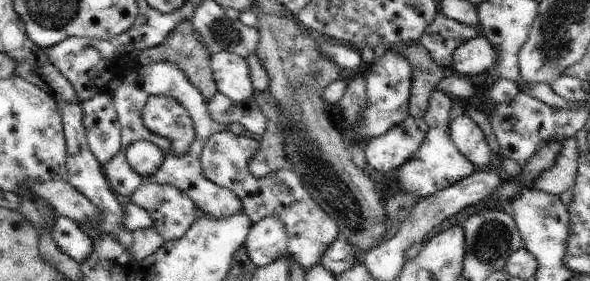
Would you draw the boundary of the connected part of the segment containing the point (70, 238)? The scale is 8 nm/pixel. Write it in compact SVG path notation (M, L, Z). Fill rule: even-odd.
M59 217L52 227L52 238L64 254L83 263L94 252L94 239L79 224L73 218Z

